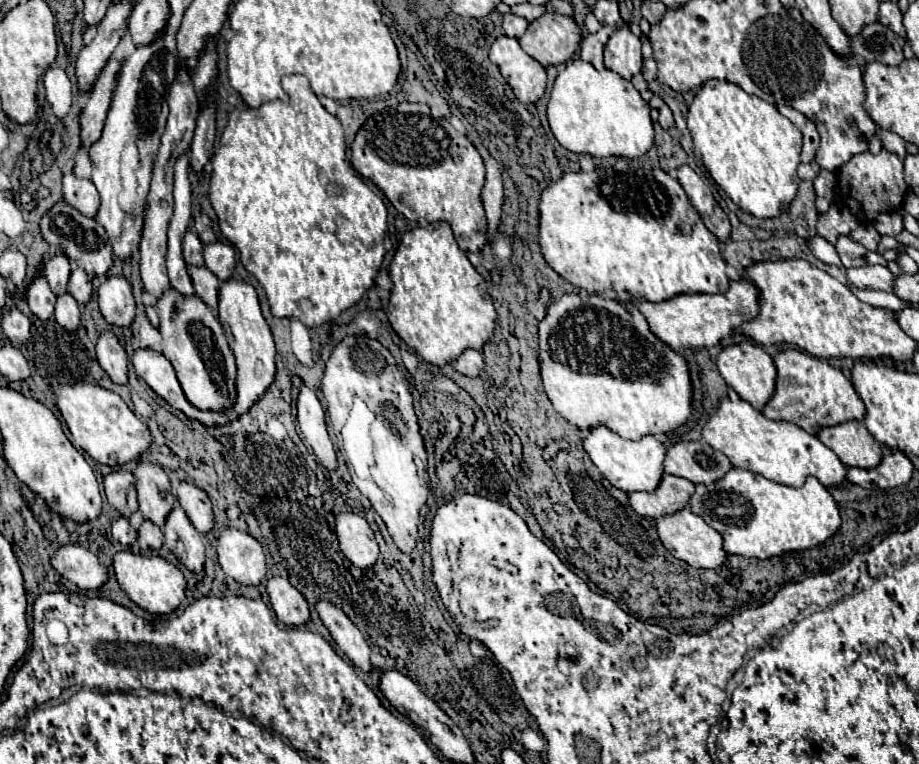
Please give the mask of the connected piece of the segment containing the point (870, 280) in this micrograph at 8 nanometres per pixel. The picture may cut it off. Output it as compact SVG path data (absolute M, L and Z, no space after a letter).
M861 266L847 270L847 282L855 284L857 288L893 292L895 274L887 266Z

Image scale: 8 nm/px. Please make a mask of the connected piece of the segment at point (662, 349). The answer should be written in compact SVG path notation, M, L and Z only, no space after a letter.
M577 292L563 294L557 302L549 304L547 316L539 322L539 364L551 404L569 424L581 430L607 426L621 438L639 440L647 434L673 432L691 418L693 386L687 360L649 330L645 316L635 304L591 296L589 306Z

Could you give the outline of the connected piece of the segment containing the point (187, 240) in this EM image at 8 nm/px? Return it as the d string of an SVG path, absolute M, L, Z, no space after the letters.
M187 230L187 234L183 236L183 256L185 256L185 262L191 266L205 264L203 262L203 242L193 230Z

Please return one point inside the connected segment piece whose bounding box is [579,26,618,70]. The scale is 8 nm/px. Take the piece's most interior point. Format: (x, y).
(592, 46)

